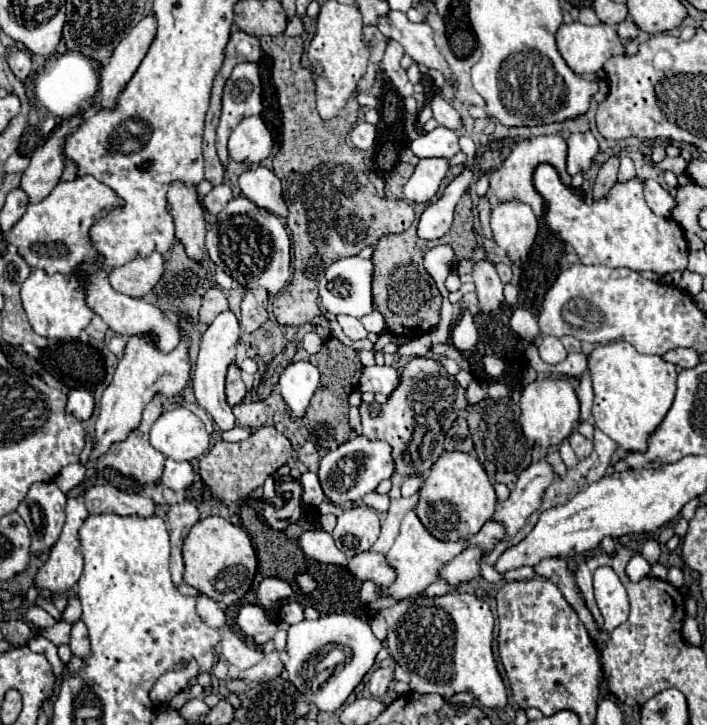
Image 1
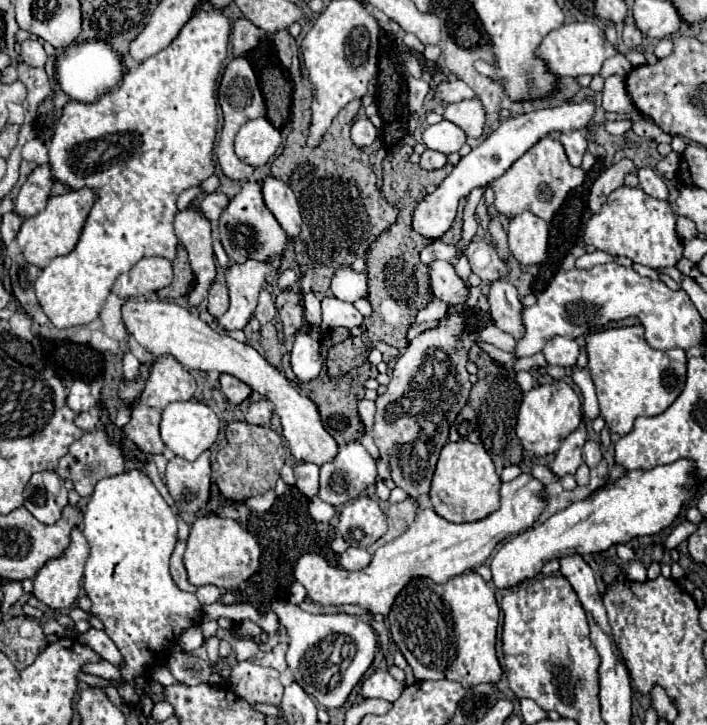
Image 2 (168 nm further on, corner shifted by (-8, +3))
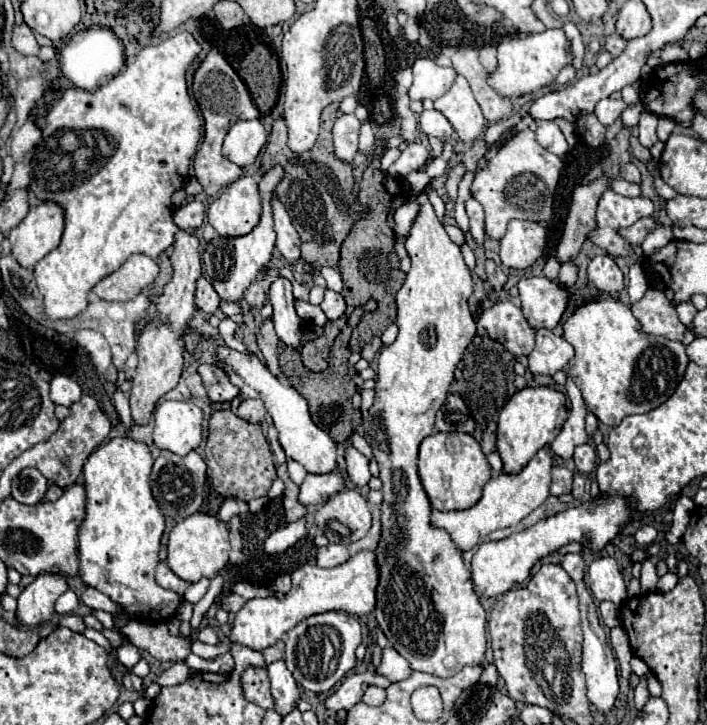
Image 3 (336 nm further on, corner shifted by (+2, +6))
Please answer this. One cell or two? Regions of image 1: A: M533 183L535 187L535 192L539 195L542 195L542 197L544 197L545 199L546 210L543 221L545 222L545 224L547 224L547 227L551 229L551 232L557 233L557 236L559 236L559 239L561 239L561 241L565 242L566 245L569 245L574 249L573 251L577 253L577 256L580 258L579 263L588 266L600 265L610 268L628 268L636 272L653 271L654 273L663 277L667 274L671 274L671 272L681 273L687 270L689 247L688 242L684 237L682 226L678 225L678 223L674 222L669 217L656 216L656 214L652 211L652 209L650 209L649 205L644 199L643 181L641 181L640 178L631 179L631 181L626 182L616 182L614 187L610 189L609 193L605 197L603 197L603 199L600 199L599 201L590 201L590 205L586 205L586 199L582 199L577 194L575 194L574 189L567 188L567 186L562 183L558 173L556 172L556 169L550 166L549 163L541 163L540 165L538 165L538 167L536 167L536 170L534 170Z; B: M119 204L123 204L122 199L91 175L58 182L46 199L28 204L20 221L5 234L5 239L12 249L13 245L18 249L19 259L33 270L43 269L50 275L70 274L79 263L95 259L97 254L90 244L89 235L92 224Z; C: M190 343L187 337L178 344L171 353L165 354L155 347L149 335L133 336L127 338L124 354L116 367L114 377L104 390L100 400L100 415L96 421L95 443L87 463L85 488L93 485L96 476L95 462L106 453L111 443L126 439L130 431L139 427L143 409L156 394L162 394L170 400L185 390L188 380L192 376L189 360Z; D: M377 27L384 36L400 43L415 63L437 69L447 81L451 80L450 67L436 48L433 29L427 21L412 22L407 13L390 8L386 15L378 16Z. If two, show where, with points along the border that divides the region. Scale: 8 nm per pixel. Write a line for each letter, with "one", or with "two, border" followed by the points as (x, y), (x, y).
A: one
B: one
C: one
D: one

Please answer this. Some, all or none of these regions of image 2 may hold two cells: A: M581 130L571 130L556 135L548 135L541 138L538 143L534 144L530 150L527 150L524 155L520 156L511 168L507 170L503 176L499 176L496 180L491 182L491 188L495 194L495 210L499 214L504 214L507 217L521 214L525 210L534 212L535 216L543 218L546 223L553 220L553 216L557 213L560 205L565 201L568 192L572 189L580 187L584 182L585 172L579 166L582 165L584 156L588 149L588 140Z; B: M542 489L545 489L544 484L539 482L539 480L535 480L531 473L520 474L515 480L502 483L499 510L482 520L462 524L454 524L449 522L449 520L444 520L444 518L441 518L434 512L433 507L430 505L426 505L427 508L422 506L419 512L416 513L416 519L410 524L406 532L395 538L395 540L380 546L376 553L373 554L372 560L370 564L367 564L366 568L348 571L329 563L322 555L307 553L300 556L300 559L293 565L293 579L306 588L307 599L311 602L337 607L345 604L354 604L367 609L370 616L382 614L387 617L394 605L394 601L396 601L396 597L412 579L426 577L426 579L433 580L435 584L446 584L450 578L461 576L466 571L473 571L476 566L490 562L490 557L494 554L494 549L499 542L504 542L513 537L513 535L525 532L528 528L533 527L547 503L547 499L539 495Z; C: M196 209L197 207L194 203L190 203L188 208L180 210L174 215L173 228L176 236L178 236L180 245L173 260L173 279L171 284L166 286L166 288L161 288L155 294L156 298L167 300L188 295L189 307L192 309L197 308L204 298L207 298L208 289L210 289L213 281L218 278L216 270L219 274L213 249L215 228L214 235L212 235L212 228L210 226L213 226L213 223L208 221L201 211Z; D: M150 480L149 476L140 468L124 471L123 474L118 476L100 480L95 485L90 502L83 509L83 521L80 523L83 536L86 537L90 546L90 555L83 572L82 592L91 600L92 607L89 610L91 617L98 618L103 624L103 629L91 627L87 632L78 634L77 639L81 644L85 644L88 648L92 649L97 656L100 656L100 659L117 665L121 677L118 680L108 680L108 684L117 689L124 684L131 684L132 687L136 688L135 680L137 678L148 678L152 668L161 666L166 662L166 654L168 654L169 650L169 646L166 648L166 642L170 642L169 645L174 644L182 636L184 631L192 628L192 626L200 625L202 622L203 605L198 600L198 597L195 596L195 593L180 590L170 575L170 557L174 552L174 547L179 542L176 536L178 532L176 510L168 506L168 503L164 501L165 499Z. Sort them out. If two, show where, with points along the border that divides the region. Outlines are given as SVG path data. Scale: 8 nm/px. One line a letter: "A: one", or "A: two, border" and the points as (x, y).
A: two, border (558, 136), (567, 159), (574, 166), (578, 167)
B: one
C: two, border (180, 243), (186, 252), (194, 274), (194, 285), (189, 295)
D: two, border (103, 629), (121, 656), (121, 661), (118, 665)

